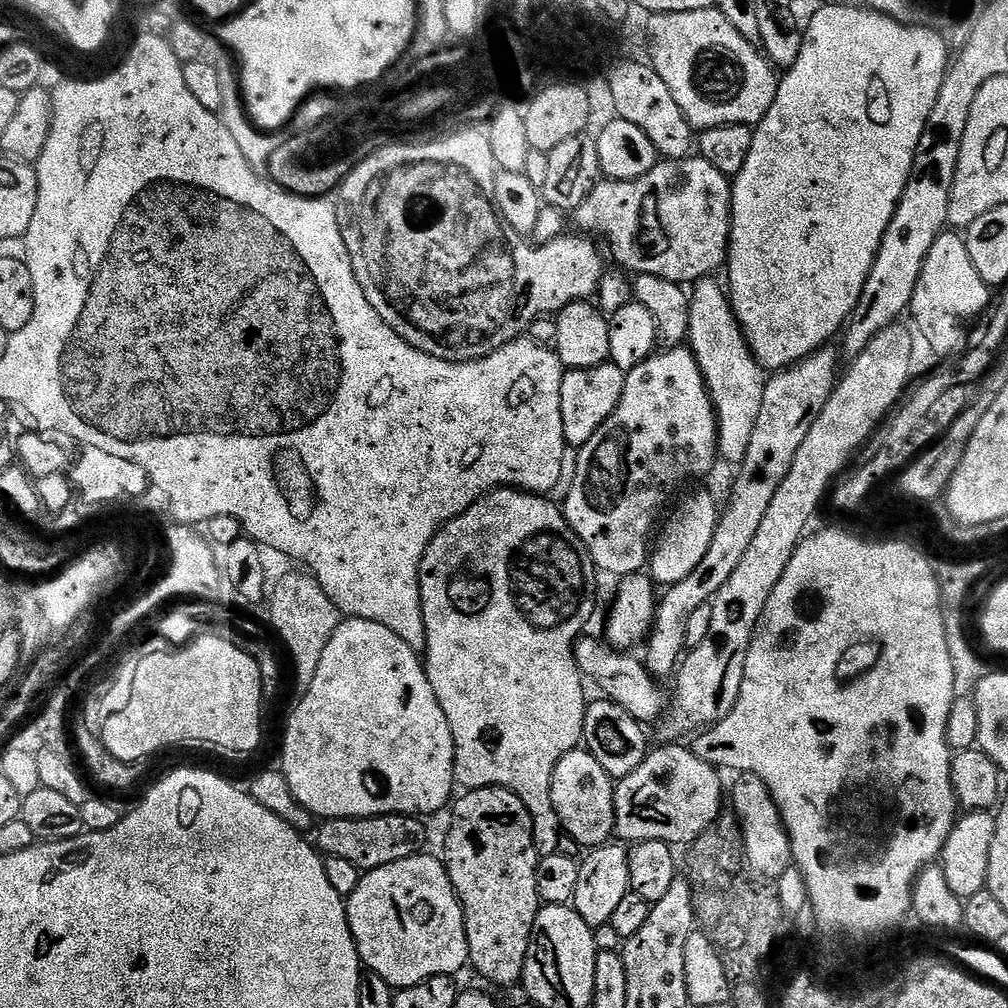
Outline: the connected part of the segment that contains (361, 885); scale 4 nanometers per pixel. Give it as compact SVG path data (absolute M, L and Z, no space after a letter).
M421 854L419 856L411 856L410 858L402 858L402 862L390 862L390 866L378 866L378 870L370 870L369 872L363 873L358 882L358 890L354 890L354 894L346 897L348 921L350 922L352 937L356 943L356 949L360 955L361 965L363 965L368 972L378 974L378 978L386 978L386 982L393 990L409 988L435 976L455 977L457 975L456 972L460 972L463 968L467 969L469 967L466 922L464 921L464 911L460 905L460 900L456 897L456 891L450 882L448 870L444 866L443 859L436 857L435 860L434 857L428 855L429 854Z

